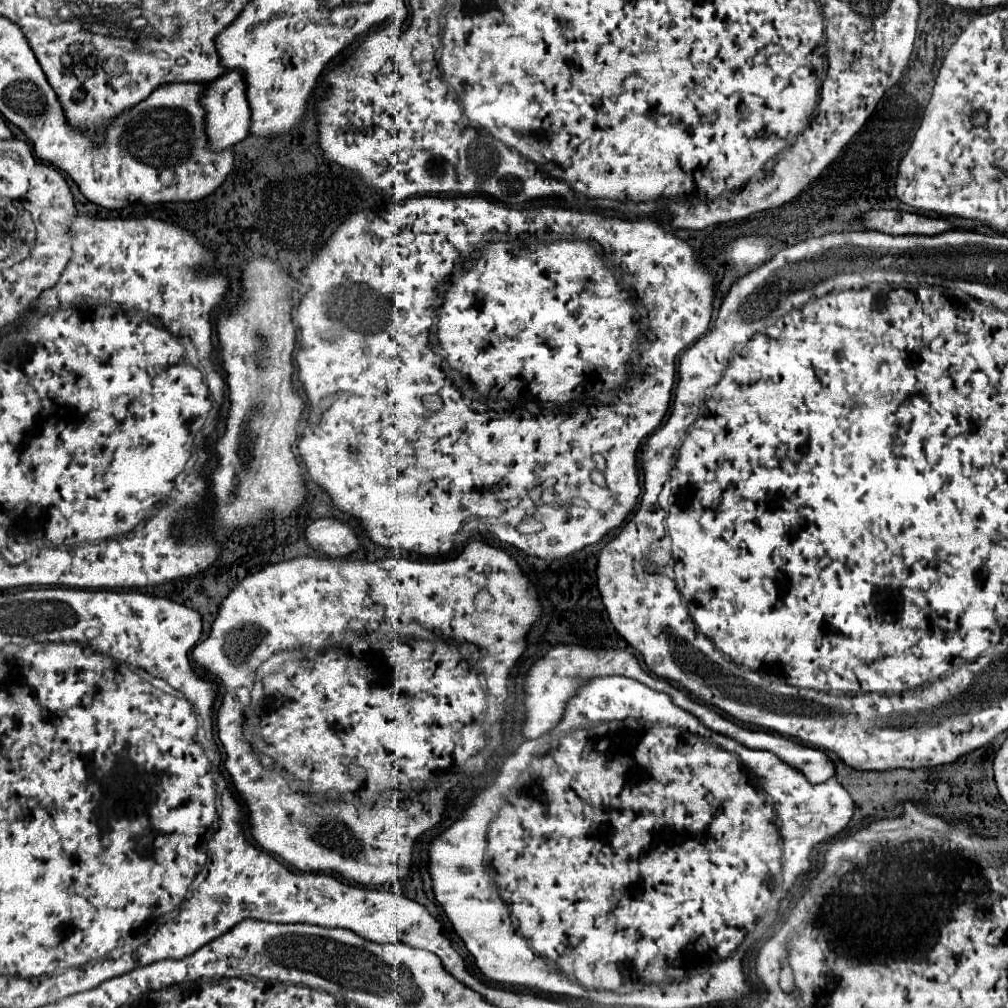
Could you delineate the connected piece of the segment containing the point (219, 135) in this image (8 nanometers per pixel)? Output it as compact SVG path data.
M229 71L225 75L221 75L219 79L207 83L201 99L201 107L205 109L205 131L207 131L207 139L209 139L209 147L213 151L223 151L229 149L233 145L237 145L239 141L243 141L249 135L249 105L245 99L245 85L243 85L243 77L237 71Z

